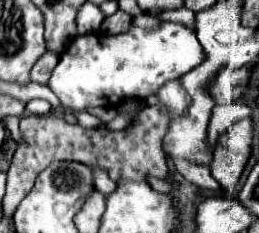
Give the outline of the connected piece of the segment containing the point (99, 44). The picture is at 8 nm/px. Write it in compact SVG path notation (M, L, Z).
M160 22L154 30L130 26L124 34L84 34L76 36L52 72L50 88L66 110L86 110L90 106L114 106L134 98L146 100L170 80L182 78L204 60L204 50L196 32L180 22Z

